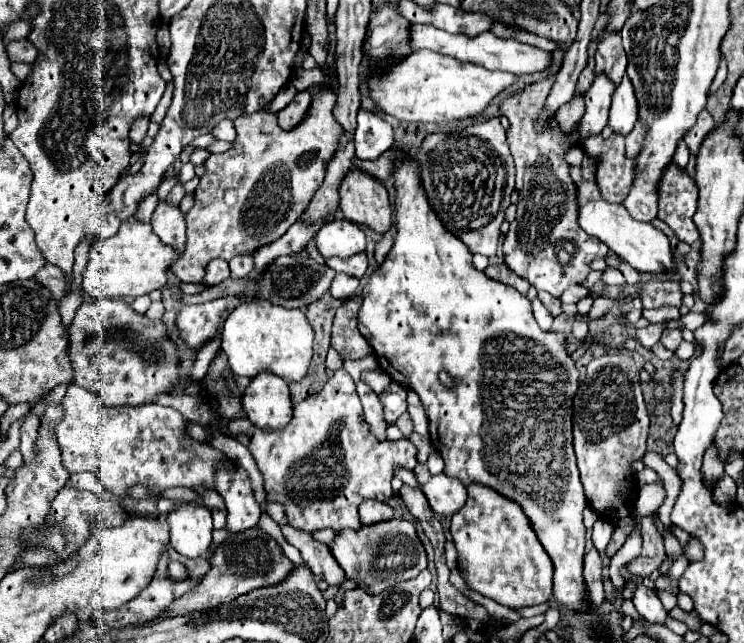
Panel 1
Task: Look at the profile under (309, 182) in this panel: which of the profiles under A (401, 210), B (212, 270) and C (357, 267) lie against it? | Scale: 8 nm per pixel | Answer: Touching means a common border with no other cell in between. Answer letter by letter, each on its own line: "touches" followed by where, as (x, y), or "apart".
A: apart
B: touches (210, 261)
C: apart

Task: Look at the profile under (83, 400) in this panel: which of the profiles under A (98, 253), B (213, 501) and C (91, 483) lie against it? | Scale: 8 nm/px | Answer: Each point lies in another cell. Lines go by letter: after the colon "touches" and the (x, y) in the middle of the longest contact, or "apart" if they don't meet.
A: apart
B: touches (203, 486)
C: touches (97, 480)

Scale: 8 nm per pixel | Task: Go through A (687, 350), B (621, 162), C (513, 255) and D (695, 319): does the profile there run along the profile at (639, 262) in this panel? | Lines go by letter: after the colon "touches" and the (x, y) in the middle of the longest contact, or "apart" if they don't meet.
A: apart
B: touches (603, 194)
C: touches (581, 227)
D: apart

